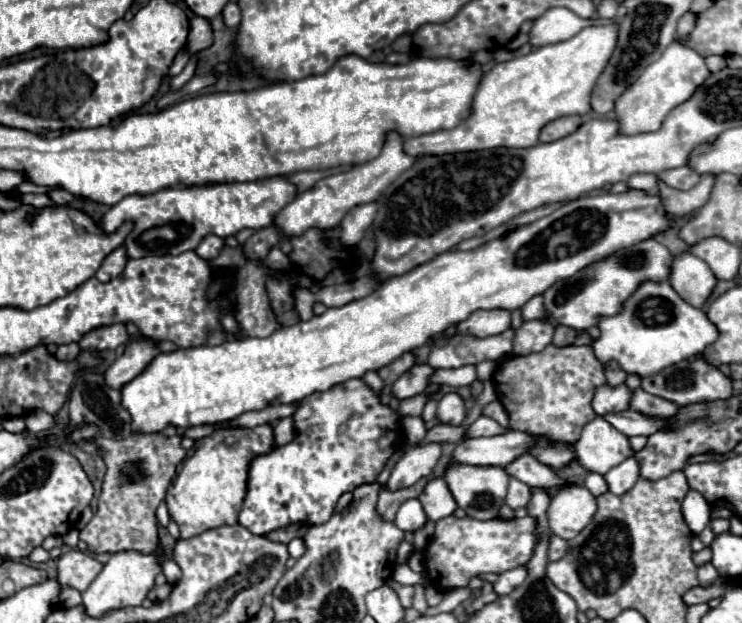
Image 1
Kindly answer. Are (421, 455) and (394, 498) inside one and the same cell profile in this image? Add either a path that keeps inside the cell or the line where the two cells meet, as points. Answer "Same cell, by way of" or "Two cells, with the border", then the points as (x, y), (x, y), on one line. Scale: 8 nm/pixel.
Two cells, with the border (384, 487), (389, 491), (398, 491), (399, 489), (414, 485), (419, 479), (429, 479)

